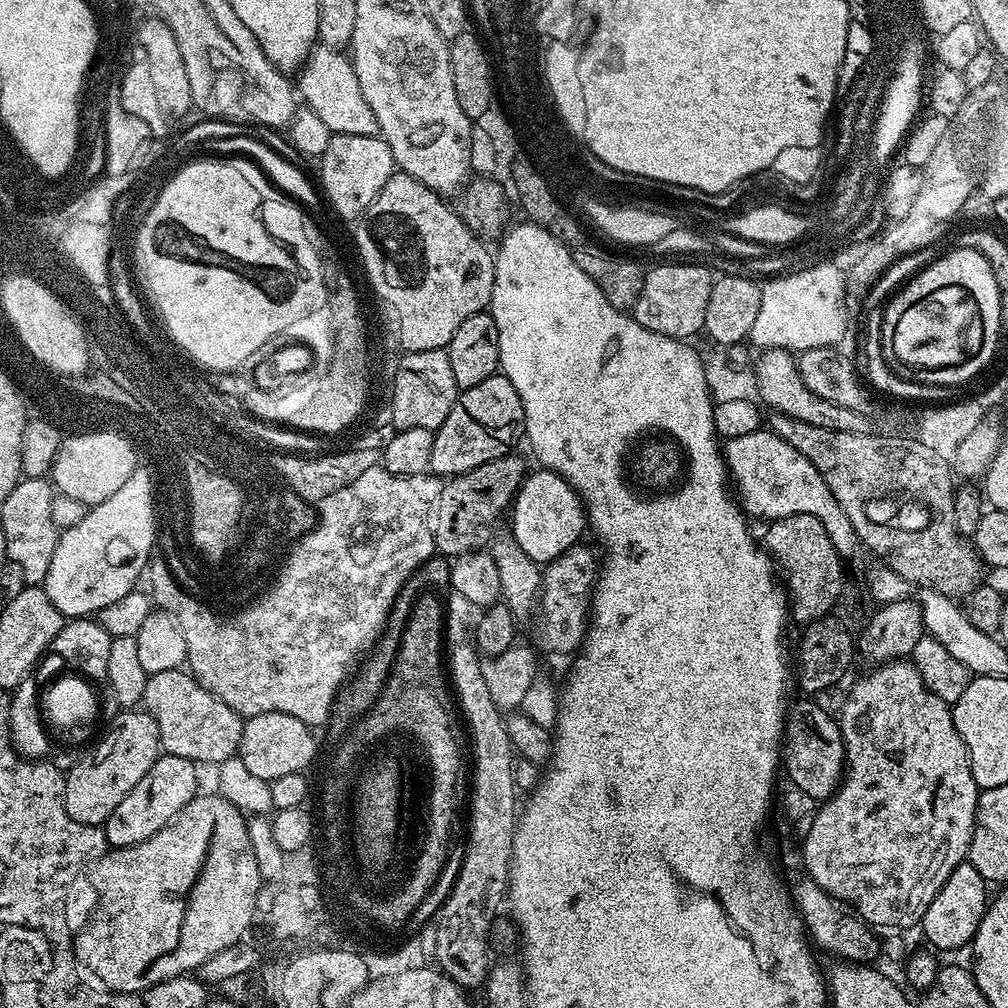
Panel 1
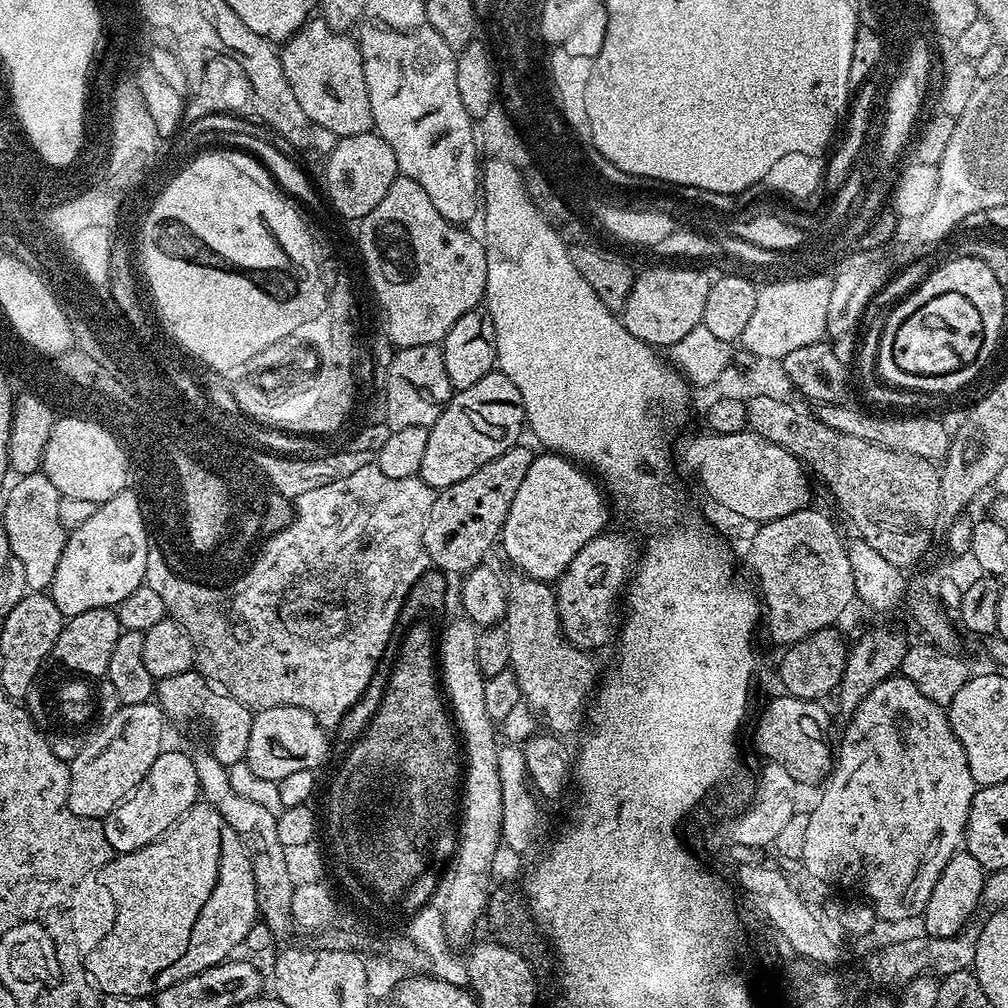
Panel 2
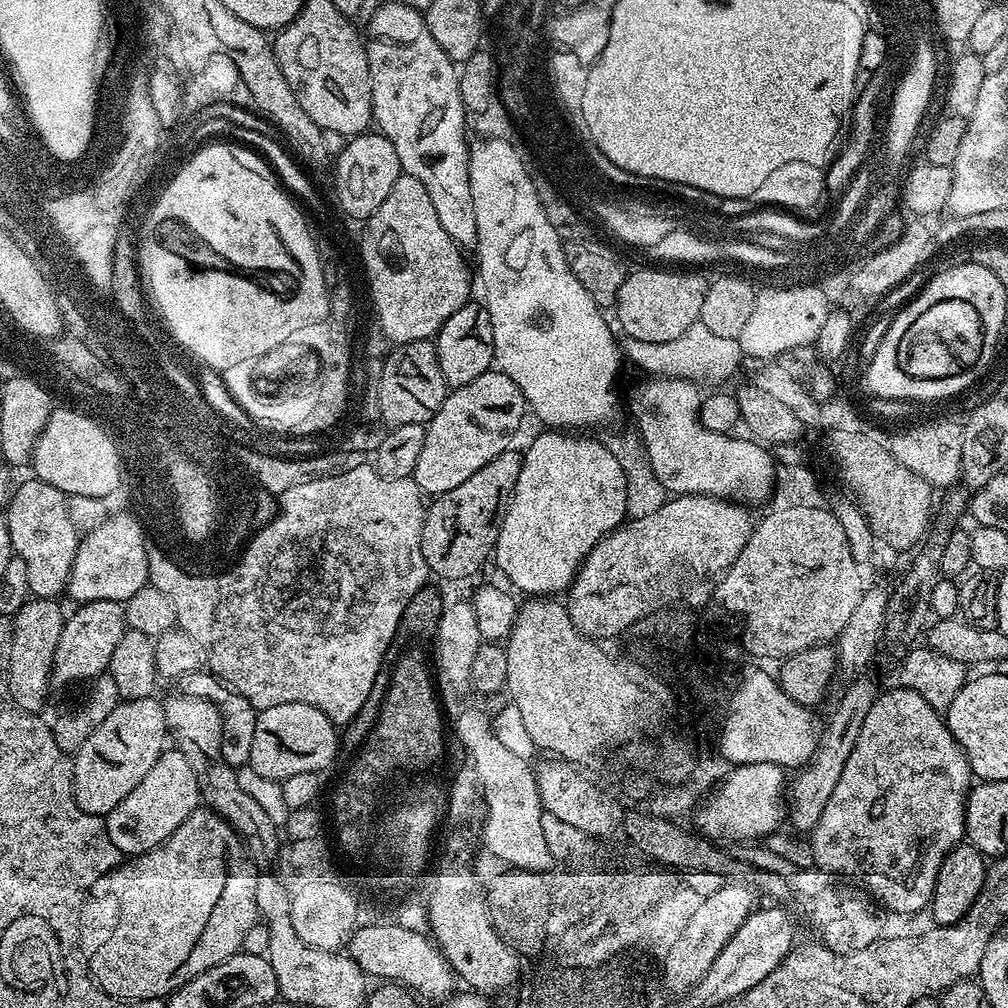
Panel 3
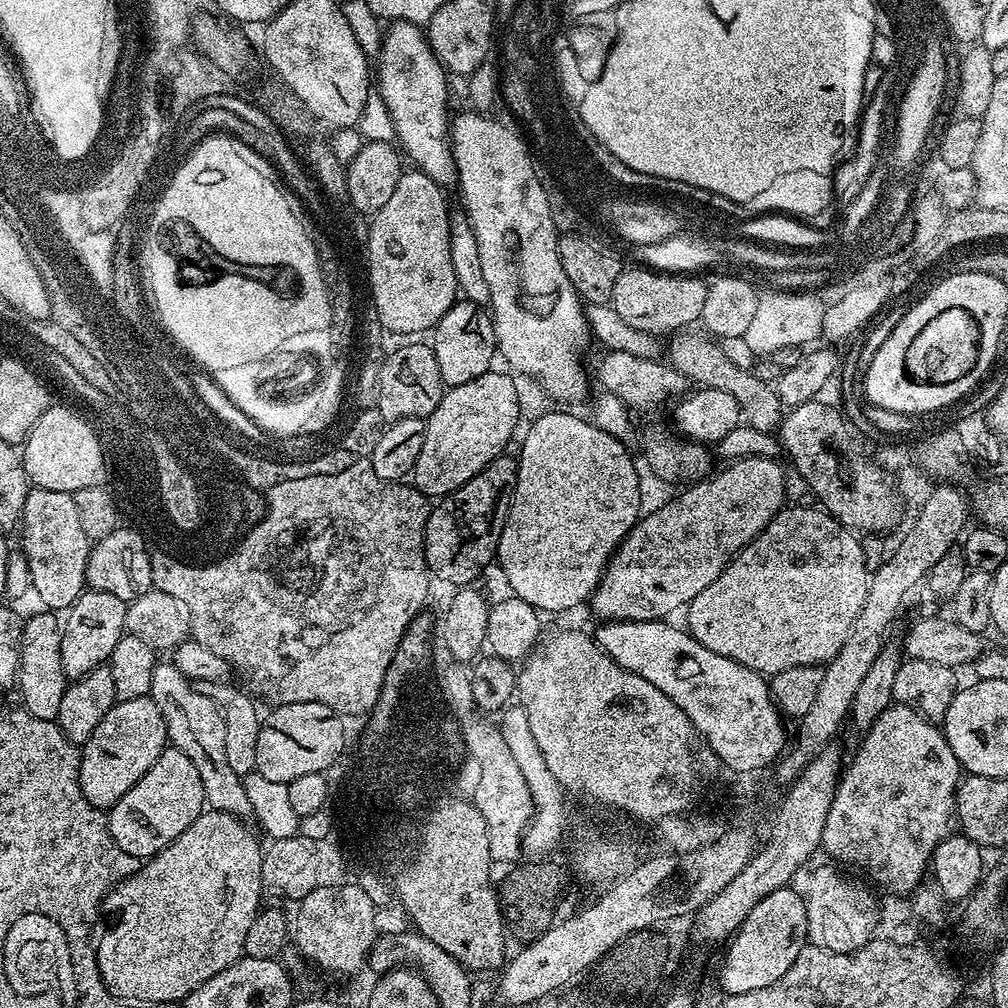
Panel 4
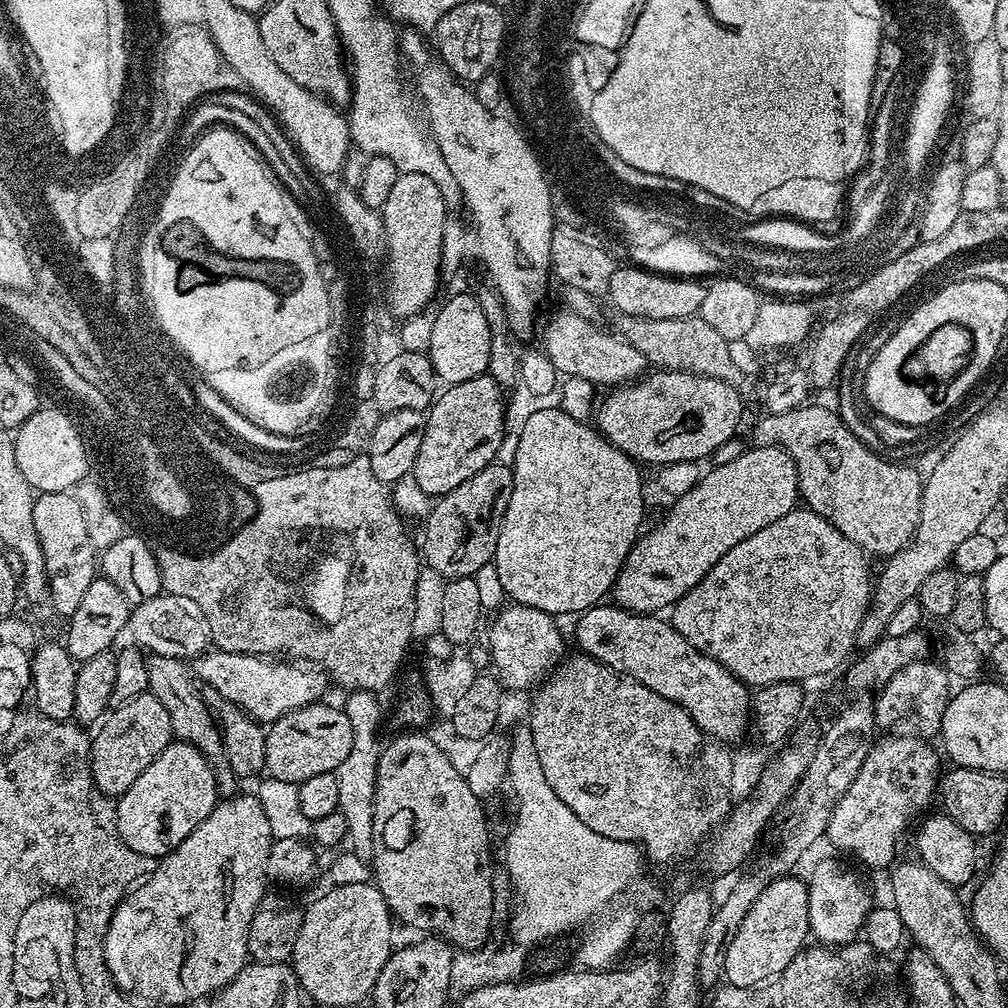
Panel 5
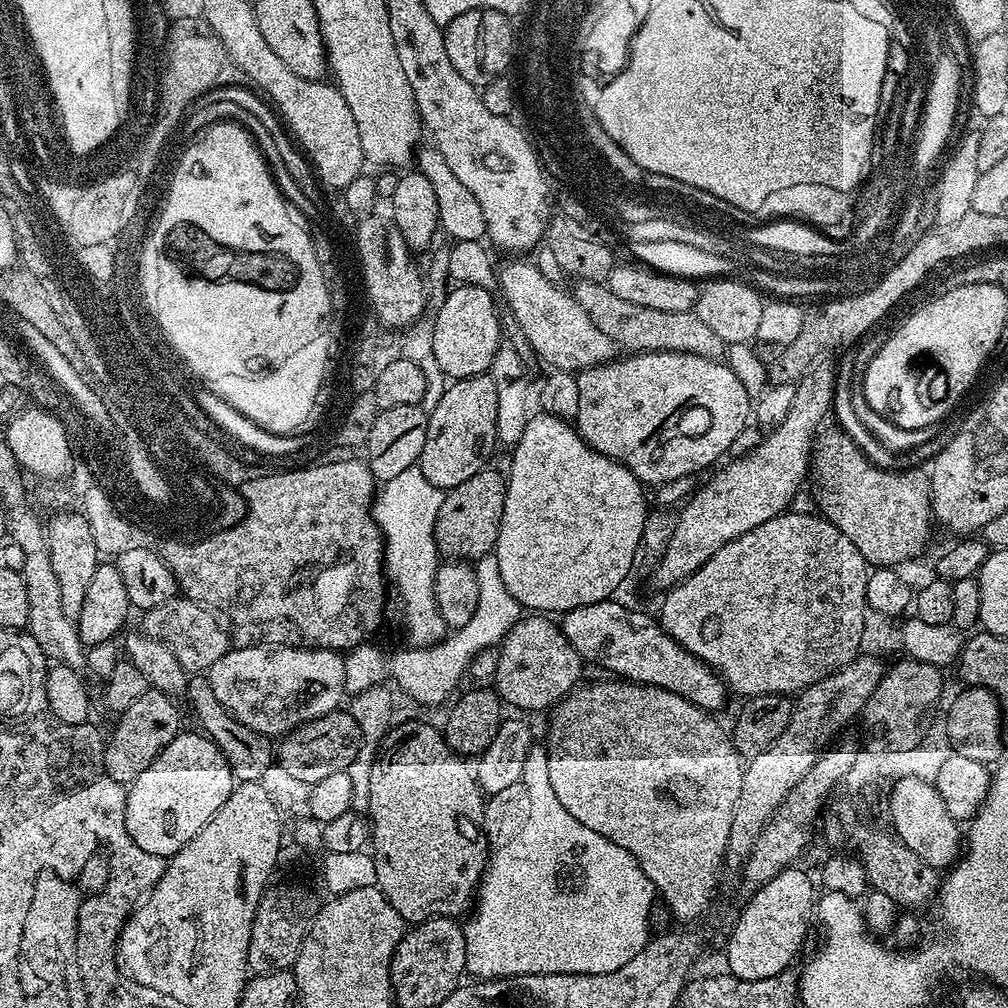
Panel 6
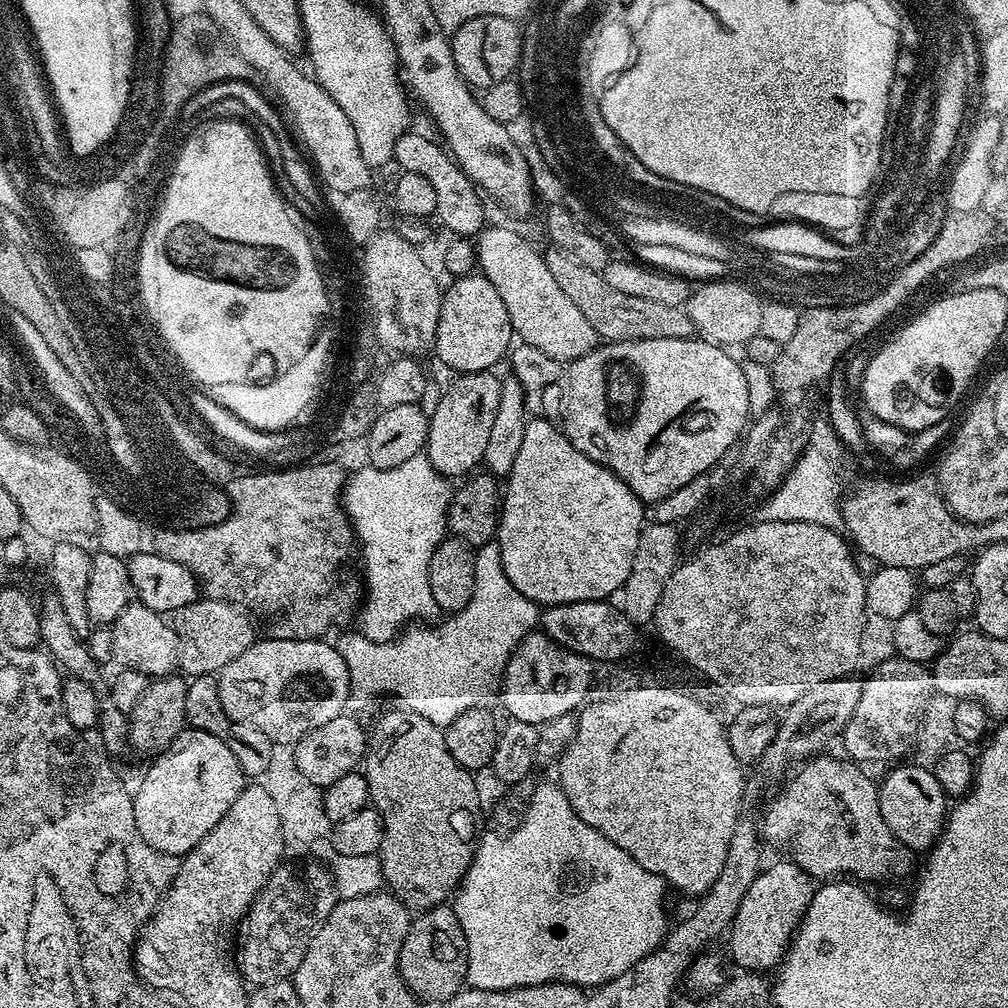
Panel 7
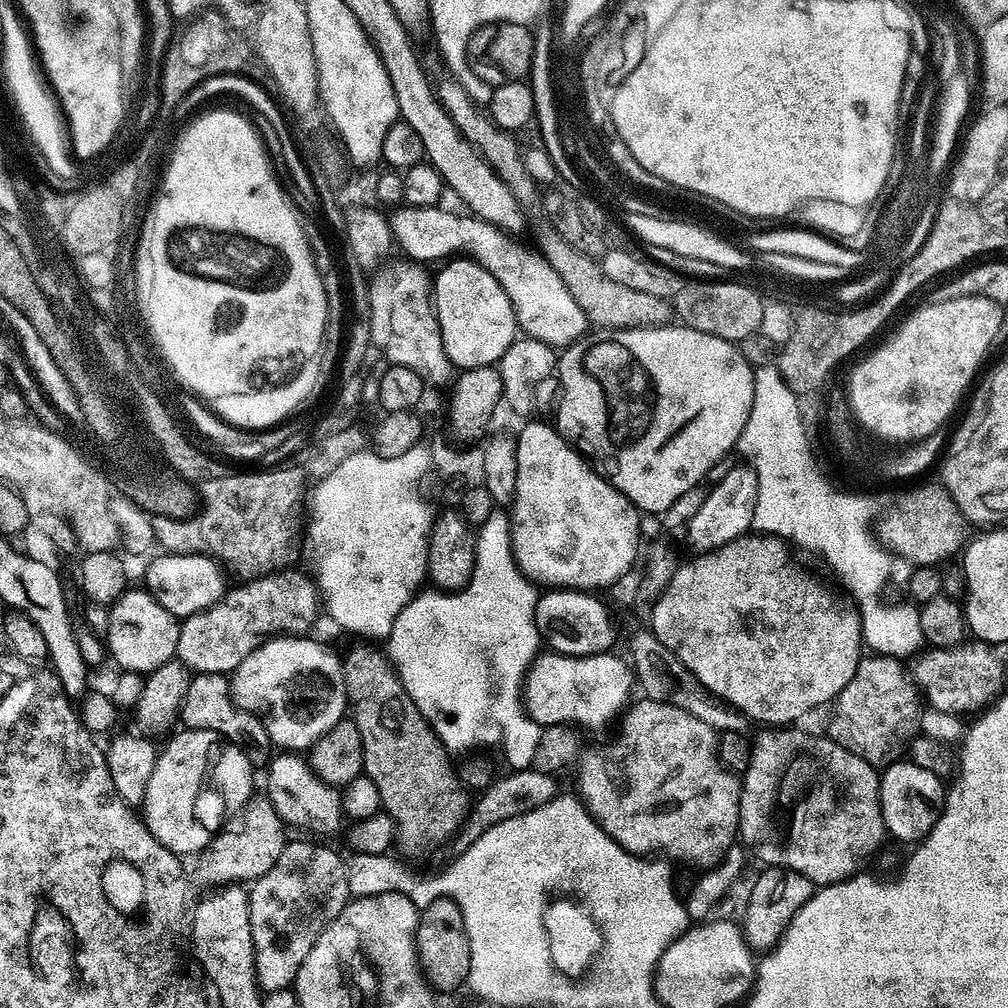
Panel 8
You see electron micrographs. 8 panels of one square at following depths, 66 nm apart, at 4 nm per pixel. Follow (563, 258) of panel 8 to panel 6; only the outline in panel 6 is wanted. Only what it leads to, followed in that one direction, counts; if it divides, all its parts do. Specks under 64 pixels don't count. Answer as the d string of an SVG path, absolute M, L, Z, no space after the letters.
M581 280L575 285L574 295L578 306L590 314L590 322L606 334L616 344L617 349L628 354L638 352L689 352L705 356L711 360L723 357L726 345L702 318L693 310L650 310L650 306L638 306L635 302L626 302L610 290L607 283L591 284Z

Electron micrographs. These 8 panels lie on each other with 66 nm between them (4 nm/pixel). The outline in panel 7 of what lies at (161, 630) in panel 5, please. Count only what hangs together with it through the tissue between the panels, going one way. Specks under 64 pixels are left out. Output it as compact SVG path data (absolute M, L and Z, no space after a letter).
M197 598L192 604L179 608L174 613L179 644L179 671L188 678L218 674L231 660L238 658L242 650L256 643L258 633L251 618L243 607L227 600Z

